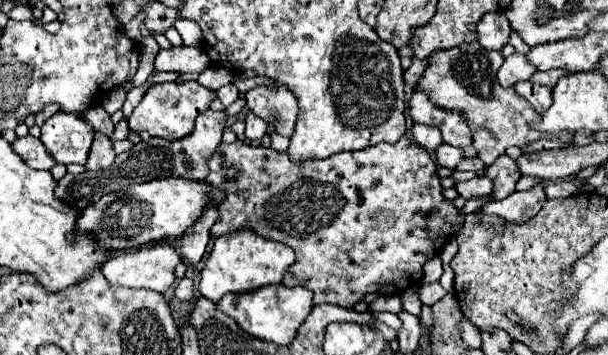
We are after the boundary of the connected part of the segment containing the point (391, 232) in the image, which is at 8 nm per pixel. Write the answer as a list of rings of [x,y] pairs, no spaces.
[[[401,137],[395,145],[391,143],[379,143],[361,151],[347,151],[347,153],[335,153],[331,157],[319,159],[319,161],[291,161],[289,153],[279,153],[271,147],[251,147],[245,145],[243,141],[239,141],[239,145],[219,145],[219,149],[215,151],[213,159],[209,161],[209,175],[207,175],[207,183],[211,183],[213,187],[221,189],[227,197],[219,203],[219,221],[213,225],[211,235],[221,237],[227,233],[233,233],[237,229],[241,229],[243,225],[253,227],[259,235],[275,239],[279,243],[289,245],[295,251],[295,263],[291,265],[291,269],[287,271],[287,277],[283,279],[285,287],[295,287],[295,285],[303,285],[307,289],[311,289],[315,293],[315,305],[321,303],[331,303],[331,305],[339,305],[345,309],[351,309],[355,303],[359,303],[367,293],[381,293],[381,295],[401,295],[411,287],[411,277],[415,273],[415,285],[421,283],[421,275],[423,275],[423,265],[441,253],[441,249],[447,245],[447,241],[455,235],[455,231],[461,227],[461,211],[453,207],[451,201],[445,201],[441,195],[441,183],[439,183],[439,175],[437,175],[437,165],[433,163],[431,155],[419,147],[415,141],[411,141],[409,137]]]

